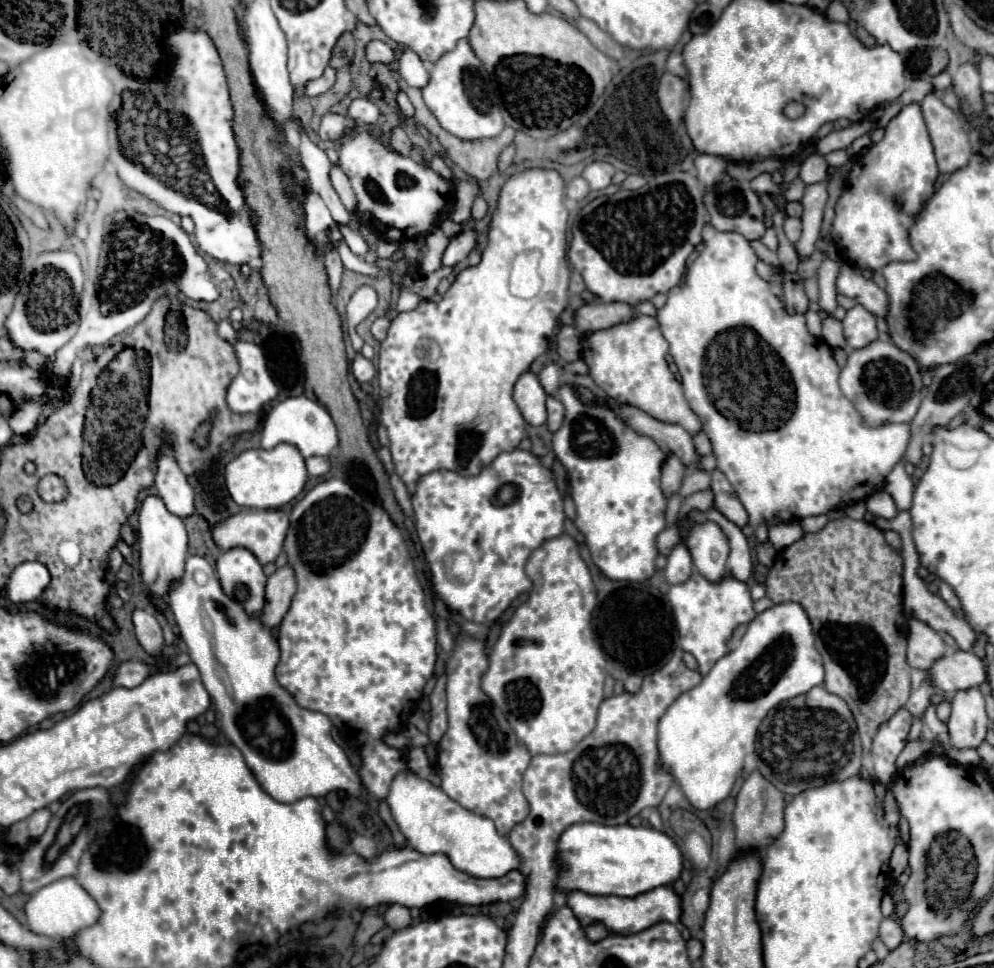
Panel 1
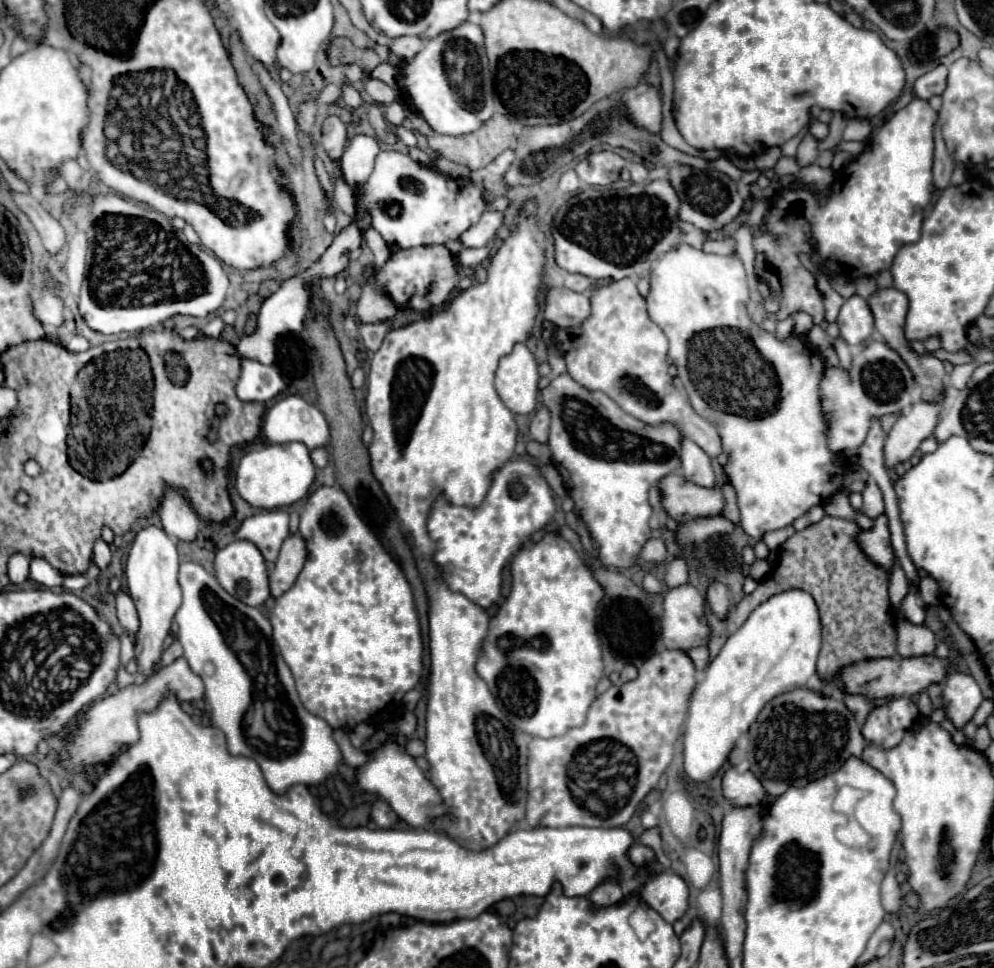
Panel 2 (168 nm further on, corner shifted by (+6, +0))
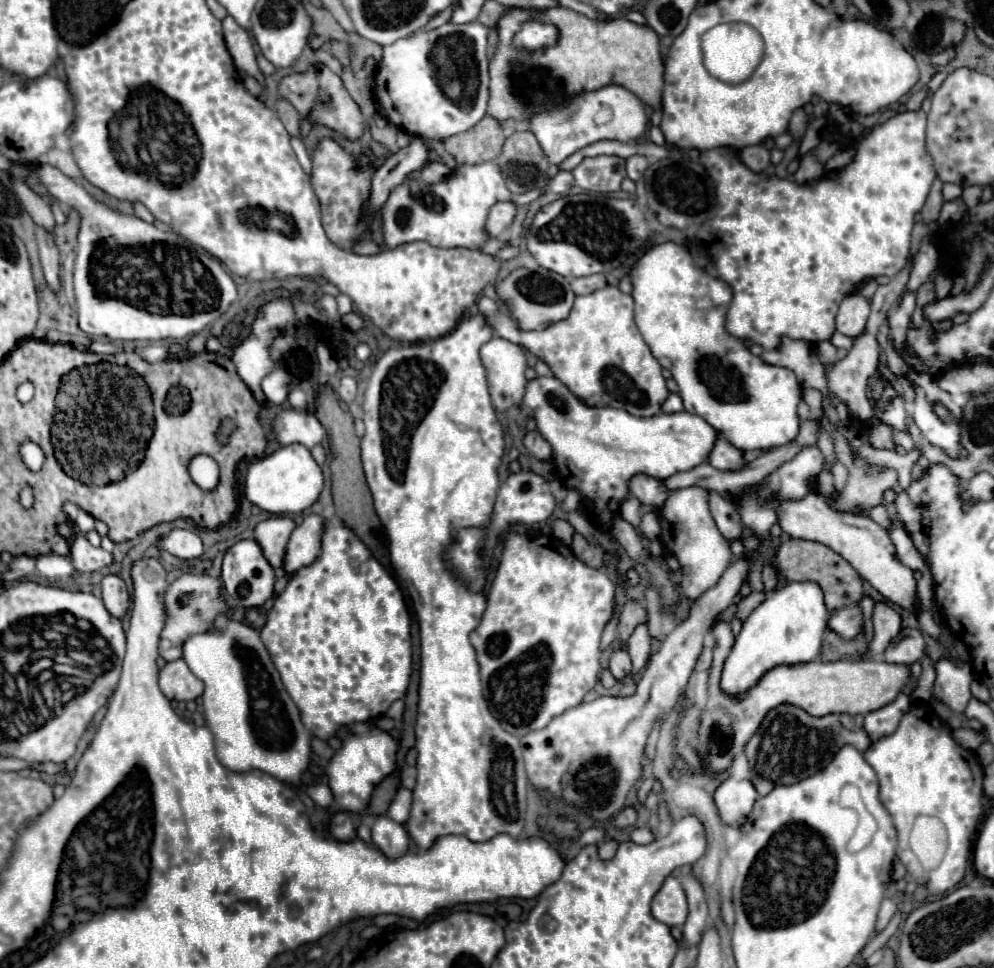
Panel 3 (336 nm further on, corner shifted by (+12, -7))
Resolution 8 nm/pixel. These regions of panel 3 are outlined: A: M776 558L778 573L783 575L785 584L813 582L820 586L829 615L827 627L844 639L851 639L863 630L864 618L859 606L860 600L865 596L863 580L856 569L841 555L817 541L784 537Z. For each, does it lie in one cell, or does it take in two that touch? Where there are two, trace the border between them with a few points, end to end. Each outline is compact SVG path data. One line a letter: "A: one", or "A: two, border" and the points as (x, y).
A: two, border (858, 604), (843, 606), (829, 616)

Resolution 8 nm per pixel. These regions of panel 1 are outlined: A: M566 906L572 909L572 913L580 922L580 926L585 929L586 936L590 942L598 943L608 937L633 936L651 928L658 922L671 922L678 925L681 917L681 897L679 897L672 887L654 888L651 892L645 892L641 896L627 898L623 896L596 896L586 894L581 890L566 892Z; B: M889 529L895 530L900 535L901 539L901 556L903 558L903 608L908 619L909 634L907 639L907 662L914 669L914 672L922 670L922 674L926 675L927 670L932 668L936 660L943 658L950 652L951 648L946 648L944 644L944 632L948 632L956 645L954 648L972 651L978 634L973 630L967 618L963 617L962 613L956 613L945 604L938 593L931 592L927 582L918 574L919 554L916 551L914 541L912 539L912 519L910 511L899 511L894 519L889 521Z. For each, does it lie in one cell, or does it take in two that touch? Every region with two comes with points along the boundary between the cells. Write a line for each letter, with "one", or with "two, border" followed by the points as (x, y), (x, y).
A: two, border (585, 929), (593, 922), (599, 922), (608, 934)
B: two, border (908, 619), (919, 619), (942, 634)

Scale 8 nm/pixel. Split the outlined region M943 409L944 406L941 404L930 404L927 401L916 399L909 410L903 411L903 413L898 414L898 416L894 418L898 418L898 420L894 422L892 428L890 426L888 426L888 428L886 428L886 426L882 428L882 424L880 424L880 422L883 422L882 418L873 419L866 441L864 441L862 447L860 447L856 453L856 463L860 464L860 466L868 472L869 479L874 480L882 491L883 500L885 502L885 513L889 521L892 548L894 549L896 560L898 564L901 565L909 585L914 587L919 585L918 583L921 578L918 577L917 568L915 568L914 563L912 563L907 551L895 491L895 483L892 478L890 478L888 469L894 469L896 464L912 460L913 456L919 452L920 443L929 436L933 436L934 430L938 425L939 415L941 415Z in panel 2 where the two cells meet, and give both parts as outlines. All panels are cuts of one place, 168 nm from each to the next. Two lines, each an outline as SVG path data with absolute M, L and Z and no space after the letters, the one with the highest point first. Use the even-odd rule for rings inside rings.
M916 399L909 410L894 418L898 420L894 422L892 428L888 426L883 447L886 469L894 469L896 464L912 460L919 452L920 443L933 436L943 409L944 406L941 404L930 404Z
M882 418L873 419L871 423L871 428L869 429L869 432L867 434L866 441L864 441L862 447L860 447L856 453L856 457L857 457L856 463L860 464L860 466L862 466L862 468L864 468L866 472L868 472L869 479L874 480L874 482L878 484L878 487L880 487L880 490L882 491L883 500L885 502L885 513L889 521L891 544L892 544L892 548L894 549L896 560L898 564L901 565L901 568L905 573L909 585L917 587L919 585L918 583L921 578L918 577L919 575L917 572L917 568L915 568L914 563L912 563L912 560L910 559L910 555L908 554L907 551L905 537L904 537L904 529L902 527L902 521L900 518L900 512L898 507L897 494L895 491L895 483L893 482L892 478L890 478L888 469L886 469L884 466L883 447L884 447L884 442L886 441L888 428L886 428L886 426L885 428L882 428L882 424L880 424L880 422L883 422Z

